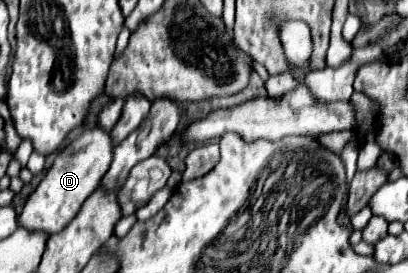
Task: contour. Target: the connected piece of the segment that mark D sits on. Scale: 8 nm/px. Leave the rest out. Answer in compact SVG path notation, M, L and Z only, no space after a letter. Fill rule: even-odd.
M102 127L86 129L80 137L70 141L56 155L48 173L28 197L30 203L24 203L22 215L18 219L20 227L28 231L46 231L50 235L62 231L80 211L82 203L100 187L100 181L106 175L106 169L110 167L110 161L114 157L112 149L114 143L110 141L110 133L106 133Z

